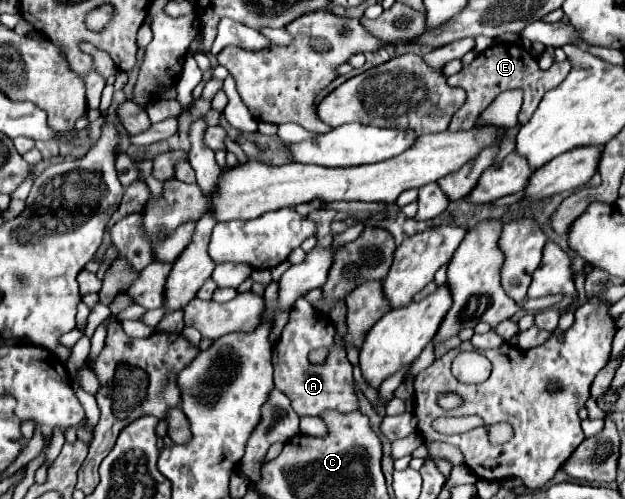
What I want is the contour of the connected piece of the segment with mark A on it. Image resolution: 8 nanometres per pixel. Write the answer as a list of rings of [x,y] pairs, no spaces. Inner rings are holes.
[[[300,298],[292,312],[290,320],[284,326],[278,342],[274,344],[272,364],[274,364],[274,386],[292,400],[292,408],[298,416],[320,416],[326,410],[352,412],[358,408],[356,396],[352,390],[352,364],[346,358],[342,344],[334,342],[336,330],[330,318],[320,316],[306,298]],[[318,348],[328,348],[328,356],[320,364],[312,364],[308,354]]]

